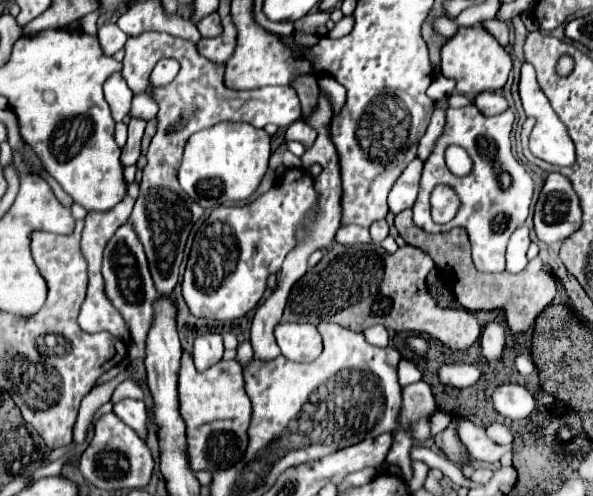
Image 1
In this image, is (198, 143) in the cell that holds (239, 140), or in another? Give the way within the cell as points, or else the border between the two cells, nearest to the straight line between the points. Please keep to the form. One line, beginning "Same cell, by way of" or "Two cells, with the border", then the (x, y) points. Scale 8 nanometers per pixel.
Same cell, by way of (218, 139)

